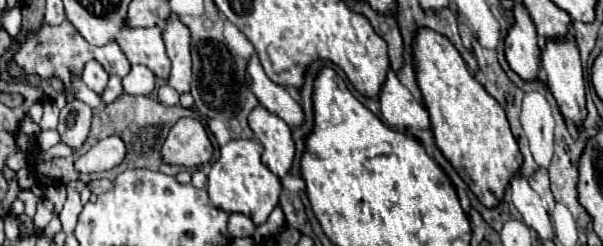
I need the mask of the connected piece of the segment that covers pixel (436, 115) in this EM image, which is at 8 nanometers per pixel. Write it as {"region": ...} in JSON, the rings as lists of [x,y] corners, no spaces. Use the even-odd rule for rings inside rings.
{"region":[[[418,27],[418,31],[414,31],[412,57],[416,81],[422,91],[424,107],[430,115],[438,149],[486,207],[498,205],[510,179],[522,165],[522,155],[504,109],[470,75],[462,55],[444,35],[438,35],[428,27]]]}

